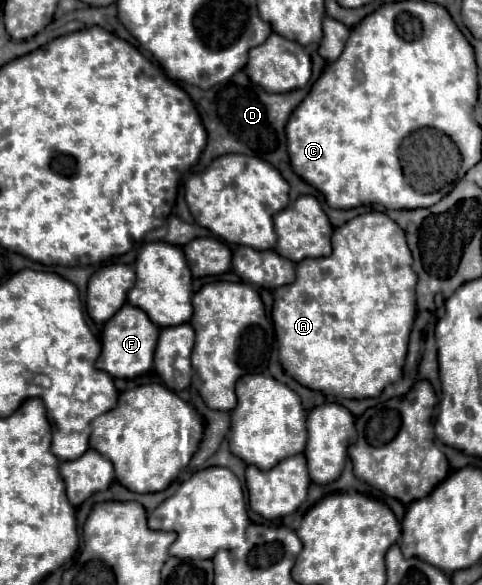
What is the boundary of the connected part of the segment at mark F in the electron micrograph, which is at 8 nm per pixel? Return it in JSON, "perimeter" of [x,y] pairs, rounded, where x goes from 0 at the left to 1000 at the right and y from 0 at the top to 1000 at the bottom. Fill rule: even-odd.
{"perimeter":[[[259,521],[234,545],[218,552],[214,576],[210,576],[214,600],[201,614],[201,631],[214,631],[230,644],[247,644],[247,648],[280,648],[305,638],[317,624],[326,573],[330,573],[330,562],[309,549],[309,542],[293,528]]]}

